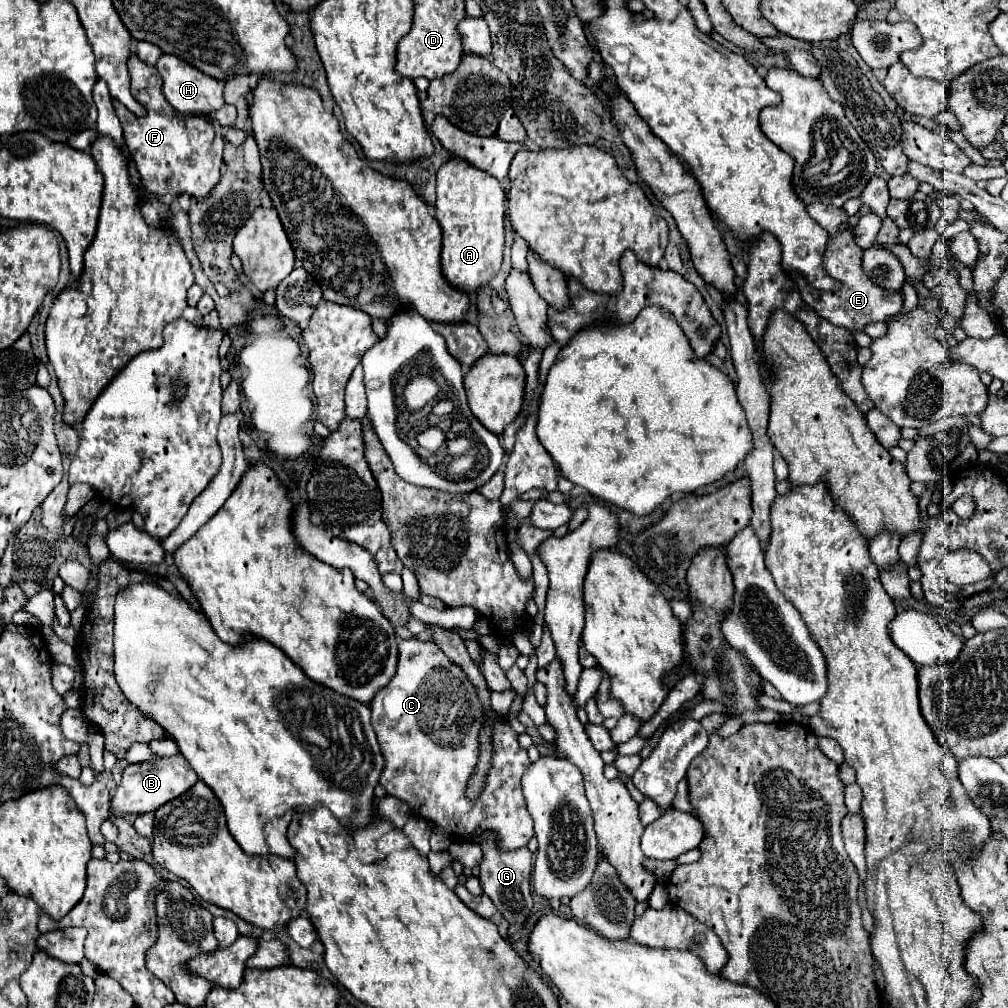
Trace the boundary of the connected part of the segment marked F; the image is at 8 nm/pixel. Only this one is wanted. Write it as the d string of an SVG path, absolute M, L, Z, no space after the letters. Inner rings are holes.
M131 54L129 58L129 76L131 94L135 100L139 100L147 114L137 118L117 100L113 100L113 106L123 126L127 152L141 174L141 186L155 196L207 196L207 192L211 192L219 182L219 172L223 166L221 124L205 116L179 116L165 100L161 86L155 84L155 68L139 60L137 54Z

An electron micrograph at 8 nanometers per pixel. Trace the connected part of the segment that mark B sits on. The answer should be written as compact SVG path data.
M181 754L175 756L157 756L153 762L139 762L129 764L123 770L121 784L117 786L117 794L111 800L111 812L119 814L143 814L143 812L155 812L163 802L169 802L171 798L177 798L193 782L197 782L197 774L187 766L187 760Z

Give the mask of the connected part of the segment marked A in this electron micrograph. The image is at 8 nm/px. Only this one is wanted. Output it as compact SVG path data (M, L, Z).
M451 158L439 168L435 218L443 228L441 272L453 288L475 294L497 276L505 244L505 200L499 180L467 166L461 158Z

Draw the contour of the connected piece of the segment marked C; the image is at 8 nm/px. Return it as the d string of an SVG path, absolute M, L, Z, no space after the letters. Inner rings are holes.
M407 638L399 642L399 662L397 674L391 678L387 686L383 686L375 698L371 700L371 724L375 728L385 766L381 772L381 784L387 794L401 798L407 802L415 814L435 822L437 826L451 832L455 838L477 842L483 830L495 830L499 836L501 850L517 850L527 846L527 842L535 836L533 820L527 812L523 790L521 790L521 776L523 770L531 764L527 750L519 746L517 734L511 730L509 722L501 716L495 718L499 722L499 730L495 730L495 758L491 764L491 774L487 774L487 786L479 800L471 802L465 796L467 778L475 770L475 762L479 758L479 726L483 726L483 708L475 698L475 688L467 682L467 676L455 662L451 662L435 644L425 644L415 638Z

